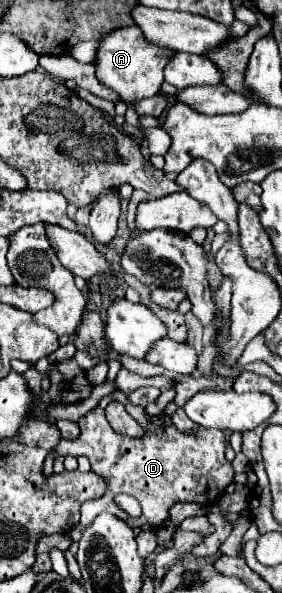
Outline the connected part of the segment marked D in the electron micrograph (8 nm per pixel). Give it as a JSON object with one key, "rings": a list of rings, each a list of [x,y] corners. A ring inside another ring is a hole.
{"rings":[[[120,391],[110,393],[104,397],[96,409],[92,409],[88,415],[84,415],[80,421],[80,437],[66,441],[60,439],[56,445],[56,453],[60,455],[86,455],[90,459],[92,471],[102,475],[108,481],[108,491],[98,501],[88,501],[82,505],[82,519],[72,529],[70,537],[72,541],[80,539],[80,531],[92,523],[92,519],[102,513],[120,513],[120,507],[116,505],[114,497],[120,493],[128,493],[138,499],[142,505],[142,521],[134,521],[128,517],[130,527],[142,527],[142,525],[154,525],[160,527],[168,519],[168,509],[176,501],[192,501],[200,505],[212,505],[232,483],[234,471],[232,465],[226,461],[226,435],[220,429],[200,429],[198,437],[180,433],[172,423],[170,417],[164,413],[158,417],[152,417],[152,421],[146,421],[146,411],[138,405],[130,405],[128,397]],[[114,401],[120,401],[126,411],[136,419],[136,423],[144,429],[142,437],[128,437],[122,433],[116,433],[110,423],[106,421],[106,407]]]}

